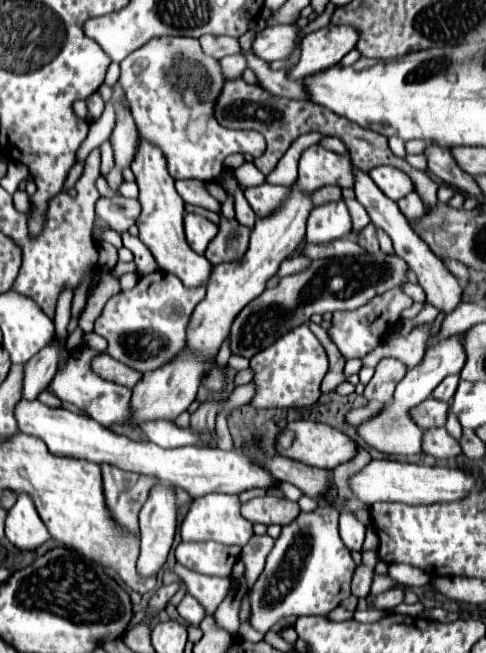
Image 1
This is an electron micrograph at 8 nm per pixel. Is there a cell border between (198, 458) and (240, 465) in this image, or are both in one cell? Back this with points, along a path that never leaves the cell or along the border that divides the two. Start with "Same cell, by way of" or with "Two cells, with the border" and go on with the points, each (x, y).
Same cell, by way of (238, 463)

